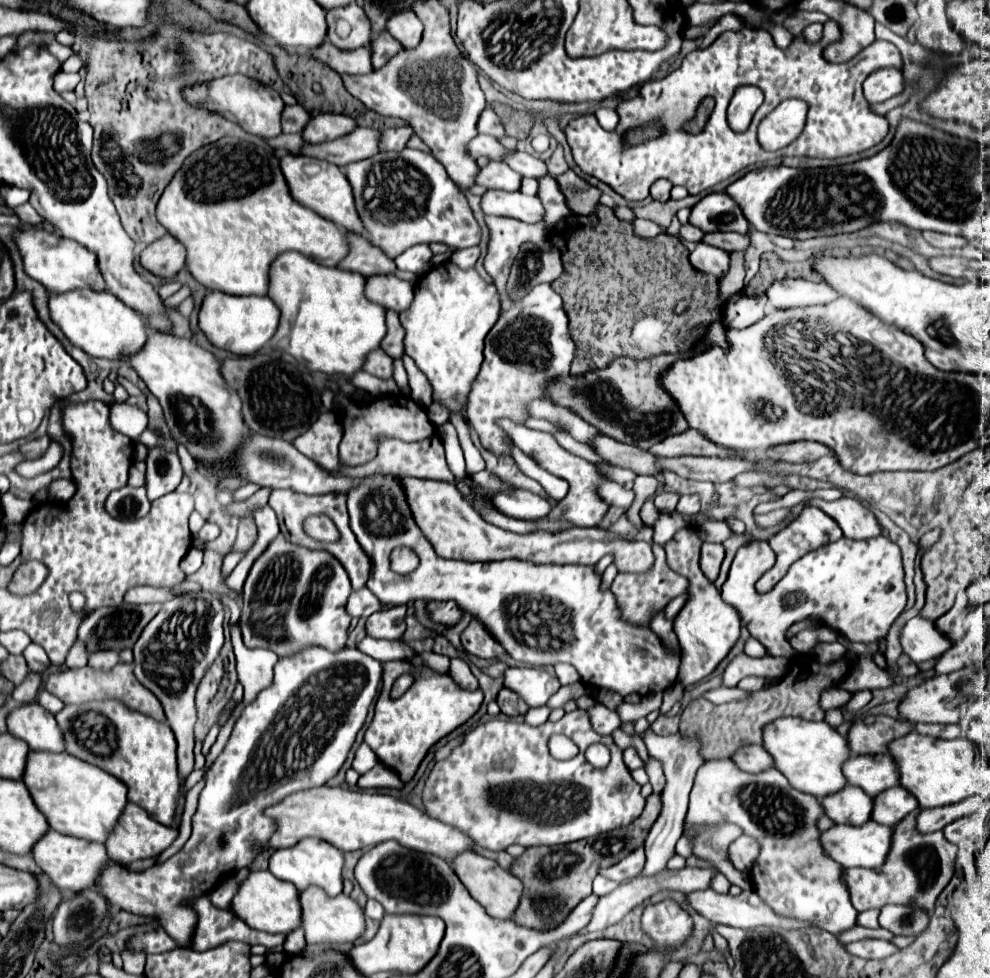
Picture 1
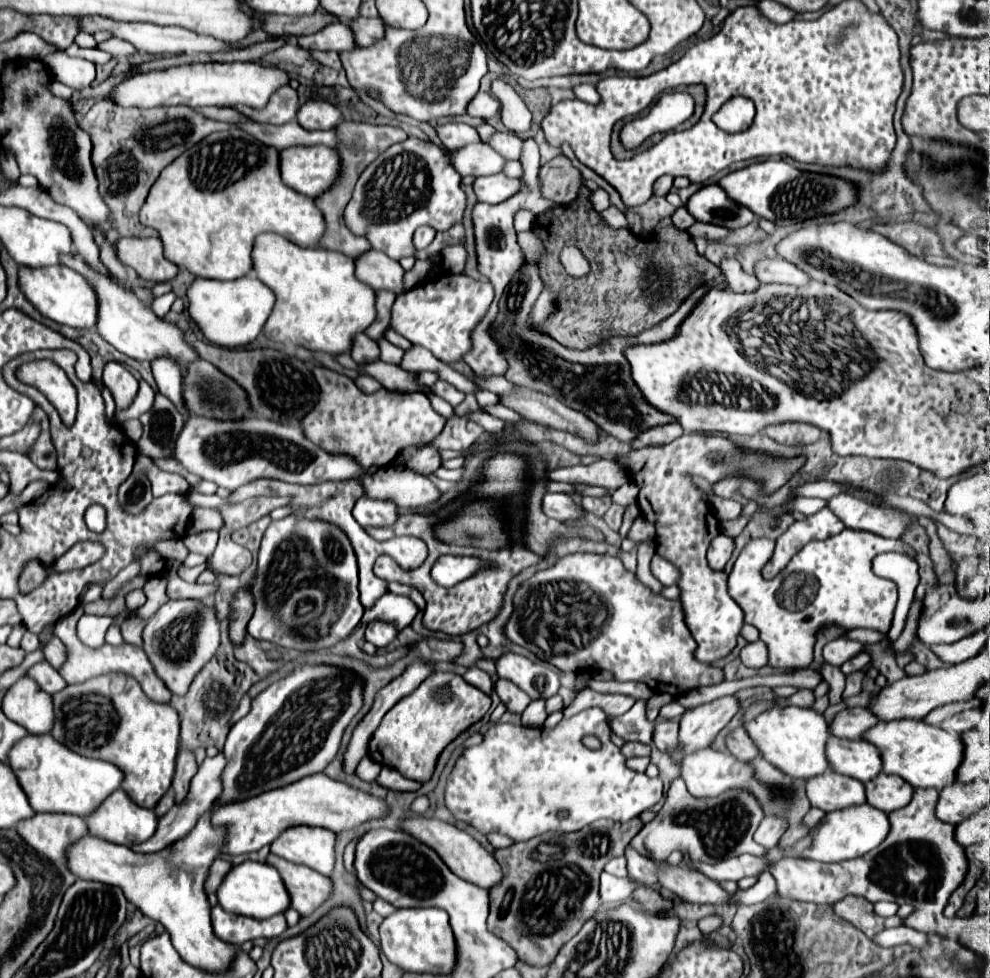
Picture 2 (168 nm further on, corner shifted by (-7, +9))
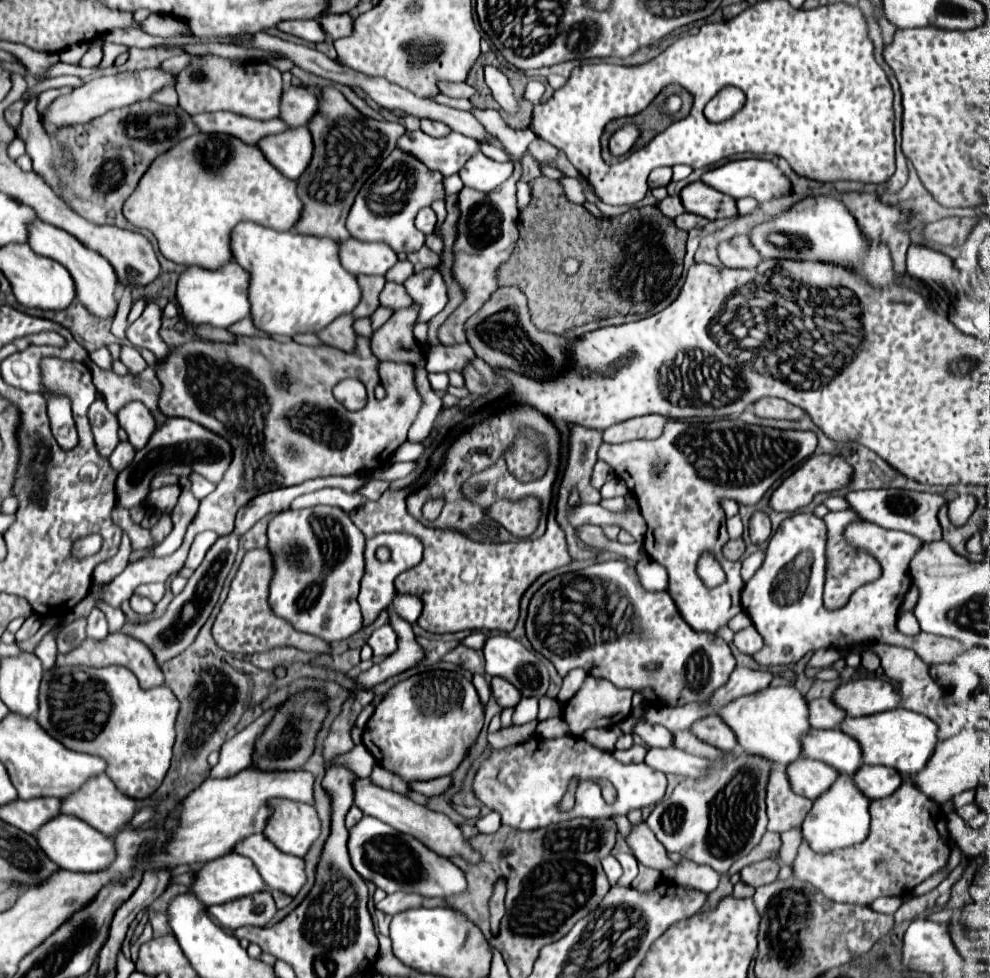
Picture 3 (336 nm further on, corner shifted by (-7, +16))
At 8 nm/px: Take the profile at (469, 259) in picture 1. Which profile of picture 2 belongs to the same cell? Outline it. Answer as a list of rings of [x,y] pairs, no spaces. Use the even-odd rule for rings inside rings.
[[[451,245],[451,247],[445,247],[441,251],[443,255],[443,267],[451,273],[463,273],[465,269],[465,261],[467,261],[467,251],[463,245]]]

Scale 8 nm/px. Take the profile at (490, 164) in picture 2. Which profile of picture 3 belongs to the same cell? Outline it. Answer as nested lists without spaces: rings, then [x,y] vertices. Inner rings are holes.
[[[405,130],[397,148],[401,152],[411,152],[411,156],[427,164],[427,168],[443,172],[443,176],[451,176],[457,174],[475,152],[479,152],[479,142],[459,132],[451,132],[443,138],[431,138],[421,130]]]

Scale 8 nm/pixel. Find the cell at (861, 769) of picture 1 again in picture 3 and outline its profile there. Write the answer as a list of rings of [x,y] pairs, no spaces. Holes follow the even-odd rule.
[[[811,730],[803,736],[803,756],[821,760],[837,772],[855,774],[861,766],[861,748],[841,730]]]

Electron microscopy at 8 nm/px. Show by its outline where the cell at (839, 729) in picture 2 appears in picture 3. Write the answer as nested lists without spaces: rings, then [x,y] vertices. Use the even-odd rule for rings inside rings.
[[[827,698],[807,700],[807,706],[809,706],[811,728],[837,728],[841,724],[841,720],[847,716],[841,708],[837,708]]]

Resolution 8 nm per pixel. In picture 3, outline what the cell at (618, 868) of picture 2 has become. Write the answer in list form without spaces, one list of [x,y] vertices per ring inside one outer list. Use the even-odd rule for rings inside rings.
[[[617,854],[617,860],[623,866],[623,876],[619,878],[619,886],[629,886],[637,876],[637,860],[633,854]]]

